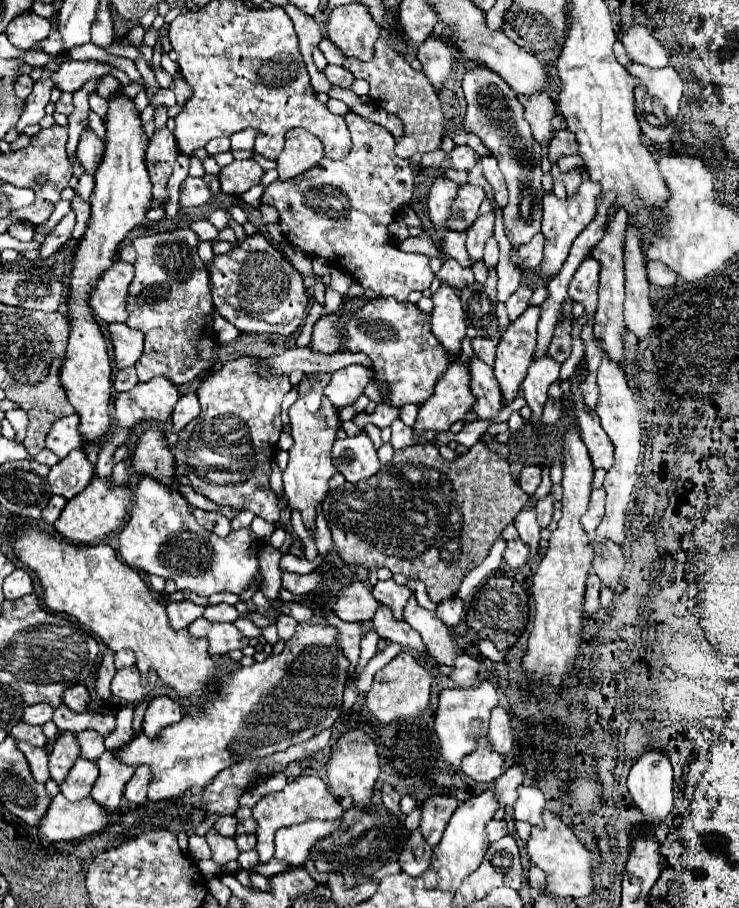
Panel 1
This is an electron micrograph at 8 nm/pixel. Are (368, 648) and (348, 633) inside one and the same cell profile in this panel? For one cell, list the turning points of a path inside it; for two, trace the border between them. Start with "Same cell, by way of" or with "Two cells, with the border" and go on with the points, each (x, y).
Two cells, with the border (348, 677), (351, 677), (353, 675), (353, 672), (356, 670), (356, 667), (358, 666), (360, 658), (360, 641), (364, 634)

